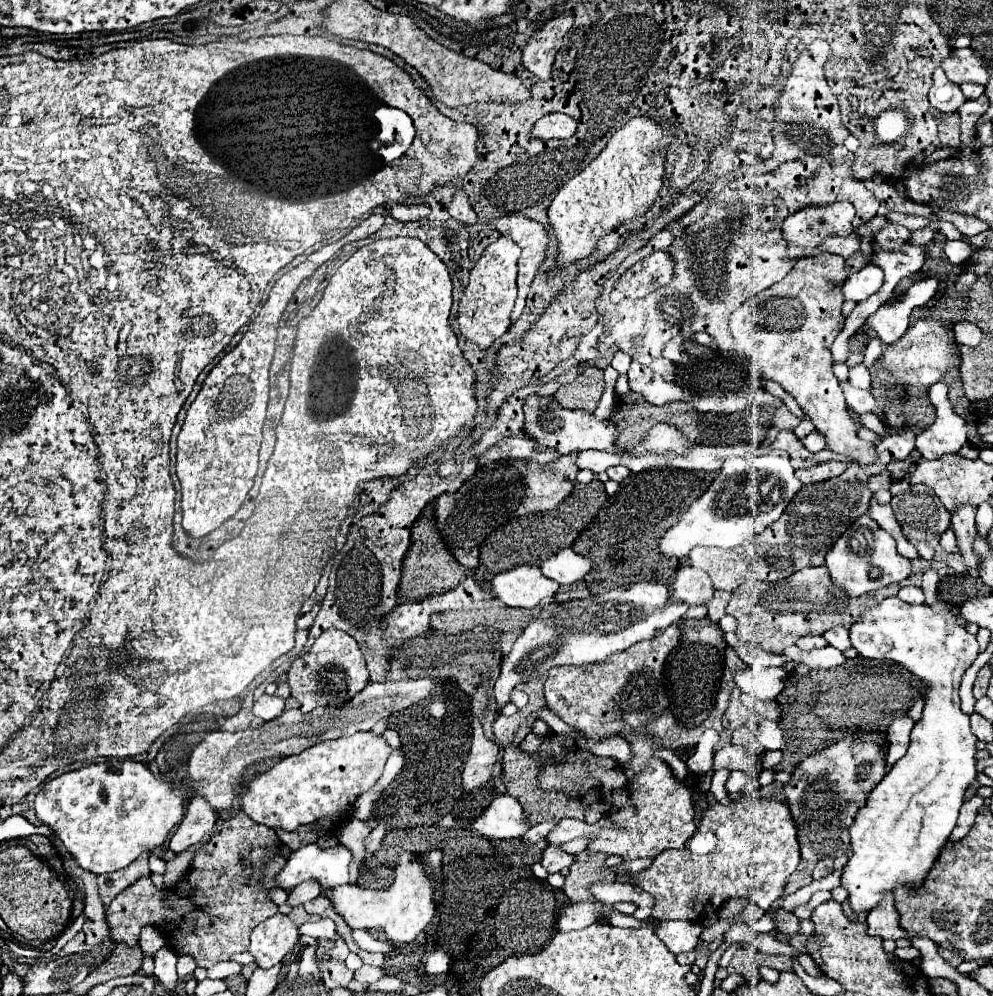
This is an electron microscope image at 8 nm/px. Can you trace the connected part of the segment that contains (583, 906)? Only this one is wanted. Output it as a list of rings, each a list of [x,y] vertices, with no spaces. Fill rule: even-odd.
[[[578,903],[578,905],[568,905],[560,919],[558,919],[558,929],[560,931],[570,931],[570,929],[584,929],[590,923],[602,919],[598,911],[592,909],[592,903]]]

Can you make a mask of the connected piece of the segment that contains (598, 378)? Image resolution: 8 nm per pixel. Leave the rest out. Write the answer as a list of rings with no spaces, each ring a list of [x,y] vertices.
[[[588,365],[582,369],[582,373],[574,383],[562,385],[554,393],[554,401],[558,401],[560,407],[584,409],[584,407],[596,407],[602,393],[604,393],[602,369]]]

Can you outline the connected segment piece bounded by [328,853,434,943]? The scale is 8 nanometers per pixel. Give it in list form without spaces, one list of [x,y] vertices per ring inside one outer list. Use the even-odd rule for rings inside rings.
[[[402,853],[396,865],[396,879],[394,883],[384,891],[370,891],[356,885],[340,885],[336,889],[330,889],[330,903],[332,909],[344,917],[350,929],[374,929],[382,927],[386,929],[386,935],[390,941],[414,941],[424,927],[434,917],[434,901],[432,901],[432,885],[426,877],[422,865],[416,861],[412,853]]]

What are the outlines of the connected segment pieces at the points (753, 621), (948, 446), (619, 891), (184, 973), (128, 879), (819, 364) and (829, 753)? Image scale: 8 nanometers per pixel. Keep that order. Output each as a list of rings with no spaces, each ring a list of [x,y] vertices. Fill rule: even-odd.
[[[808,567],[798,573],[794,573],[788,579],[776,581],[776,583],[764,583],[764,581],[748,581],[742,583],[734,593],[726,607],[730,615],[738,619],[736,635],[740,641],[756,643],[762,649],[780,655],[786,647],[794,645],[798,637],[802,635],[824,635],[828,629],[842,625],[850,629],[864,611],[878,605],[882,599],[890,597],[892,585],[866,593],[860,599],[848,599],[844,597],[842,589],[834,589],[828,581],[828,569],[822,567]]]
[[[949,399],[948,403],[942,403],[944,405],[938,405],[936,409],[936,421],[916,437],[916,449],[924,459],[942,457],[942,453],[958,453],[968,442],[967,436],[961,434],[961,417],[954,413]]]
[[[594,883],[590,891],[602,903],[636,903],[638,909],[633,914],[636,919],[648,919],[654,907],[654,897],[650,897],[650,893],[630,883]]]
[[[180,953],[180,955],[178,955],[178,975],[180,975],[182,979],[186,979],[186,977],[190,977],[190,975],[194,973],[194,969],[196,969],[194,957],[188,955],[188,953]]]
[[[142,853],[136,861],[132,861],[126,869],[120,869],[116,873],[108,873],[108,875],[100,875],[98,877],[98,893],[100,899],[104,903],[104,907],[110,905],[110,901],[122,893],[124,889],[128,889],[130,885],[134,885],[140,877],[144,875],[152,875],[150,865],[148,865],[148,857],[150,853]]]
[[[818,253],[814,257],[804,257],[800,259],[794,269],[778,283],[774,283],[770,289],[764,289],[762,293],[750,297],[744,305],[740,305],[736,311],[730,315],[730,335],[734,339],[736,351],[740,353],[738,359],[746,359],[753,372],[753,363],[756,369],[762,371],[766,379],[772,379],[780,383],[800,405],[802,413],[814,423],[816,431],[824,435],[826,439],[826,449],[834,453],[842,453],[850,457],[856,465],[860,467],[870,467],[876,459],[876,447],[874,443],[862,441],[856,435],[856,423],[850,417],[844,393],[840,389],[838,379],[832,373],[832,353],[830,347],[836,339],[836,335],[844,327],[844,317],[842,317],[842,285],[844,285],[846,273],[844,273],[844,259],[834,255],[834,253]]]
[[[852,733],[796,765],[790,781],[782,787],[782,795],[786,797],[792,821],[798,829],[802,859],[816,863],[826,857],[834,859],[848,853],[848,829],[852,827],[862,801],[866,801],[866,793],[870,793],[870,789],[874,789],[874,785],[886,775],[886,751],[886,733]]]

